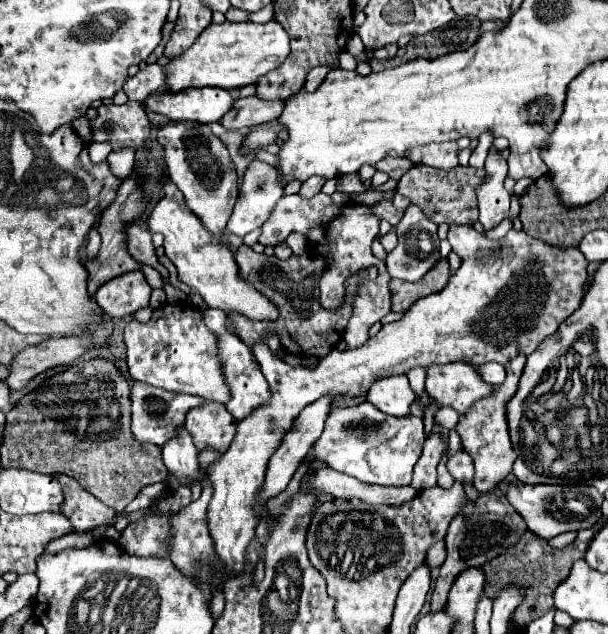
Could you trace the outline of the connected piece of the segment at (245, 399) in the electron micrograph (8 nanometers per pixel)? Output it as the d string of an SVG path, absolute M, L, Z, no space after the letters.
M205 308L203 310L203 320L213 332L219 334L219 358L221 358L221 364L223 364L223 376L225 376L229 388L231 388L231 394L233 394L233 398L225 406L235 416L235 420L243 420L247 414L253 412L255 406L263 404L263 400L267 400L267 396L271 396L269 388L267 388L267 380L261 374L261 368L259 368L257 360L253 358L251 350L237 336L227 332L227 328L225 328L227 314L223 310Z

